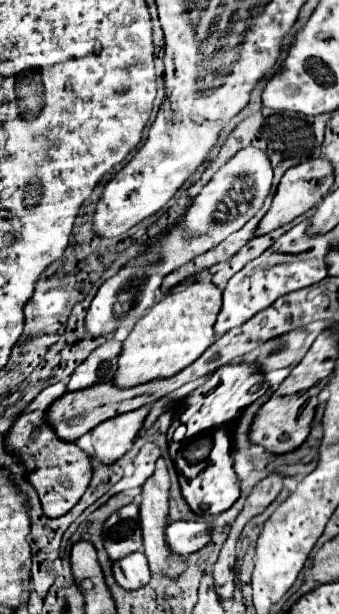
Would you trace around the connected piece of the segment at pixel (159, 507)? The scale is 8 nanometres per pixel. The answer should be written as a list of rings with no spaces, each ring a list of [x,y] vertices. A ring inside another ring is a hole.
[[[159,457],[157,459],[157,467],[155,473],[143,483],[141,493],[139,493],[139,517],[141,517],[141,533],[143,533],[143,549],[149,561],[149,567],[153,573],[161,573],[161,575],[169,575],[169,577],[177,577],[183,569],[183,561],[181,559],[171,559],[169,547],[165,545],[165,525],[167,521],[167,511],[169,511],[169,475],[167,475],[167,467],[165,467],[165,459]]]

